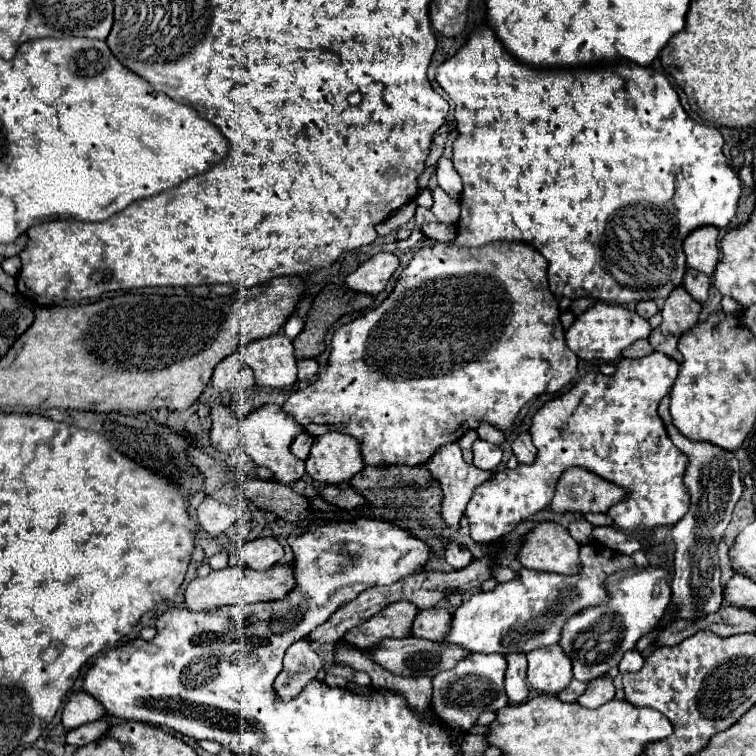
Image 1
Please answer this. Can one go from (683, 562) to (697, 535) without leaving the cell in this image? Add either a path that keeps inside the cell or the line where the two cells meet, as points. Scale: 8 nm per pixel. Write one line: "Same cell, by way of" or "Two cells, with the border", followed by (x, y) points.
Same cell, by way of (691, 558)

